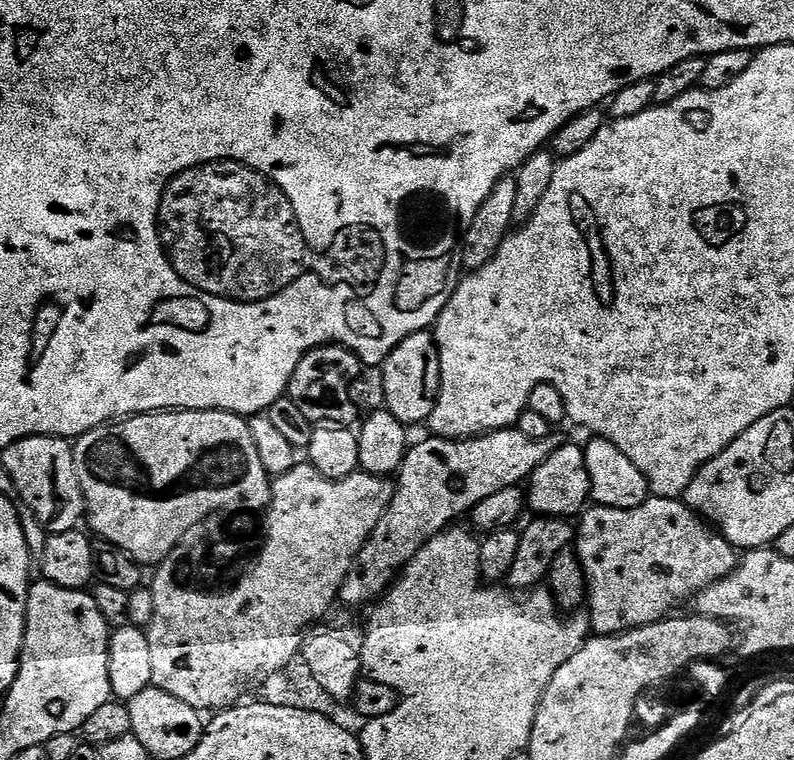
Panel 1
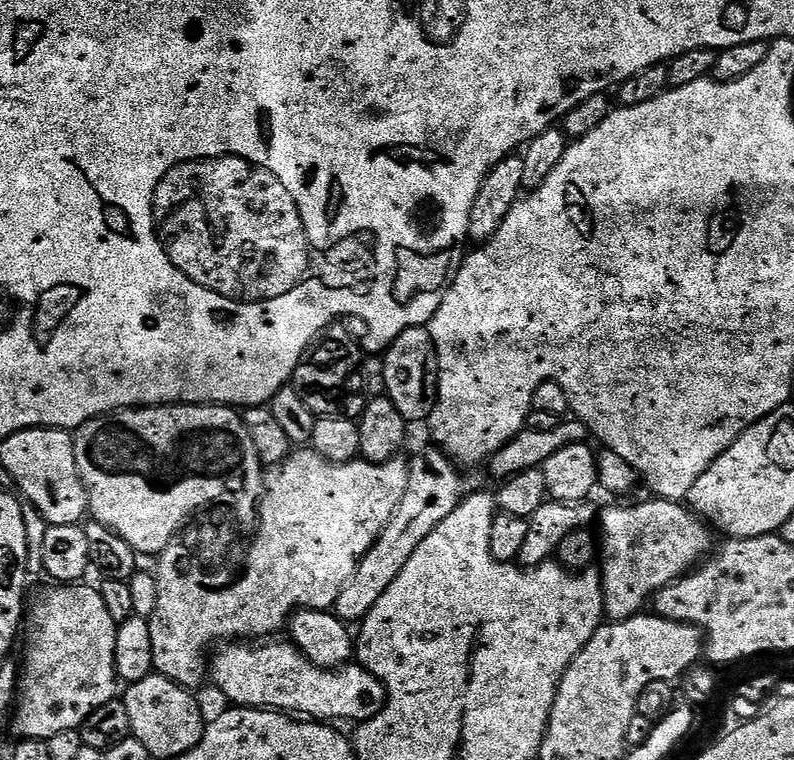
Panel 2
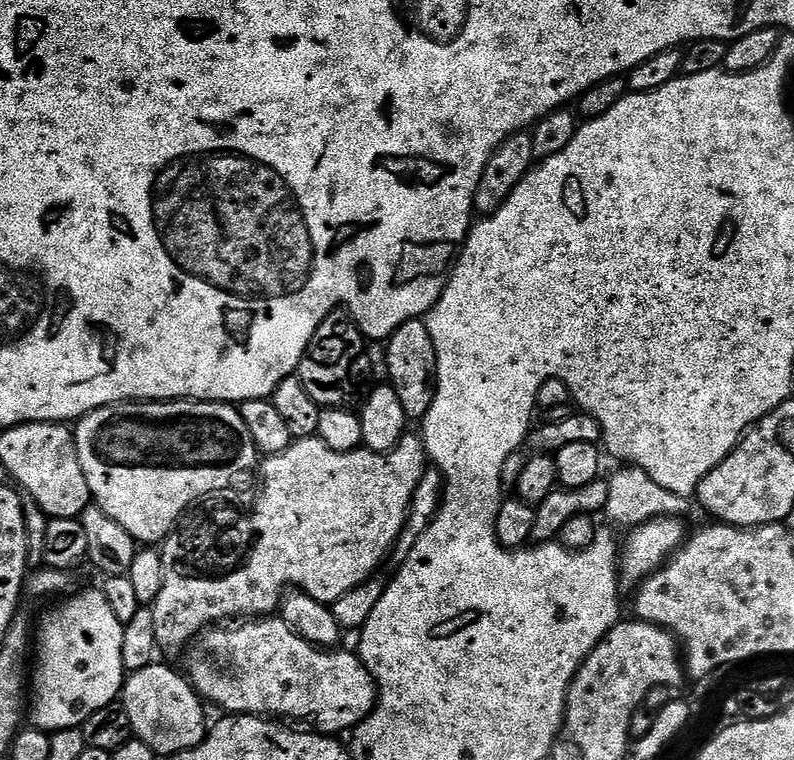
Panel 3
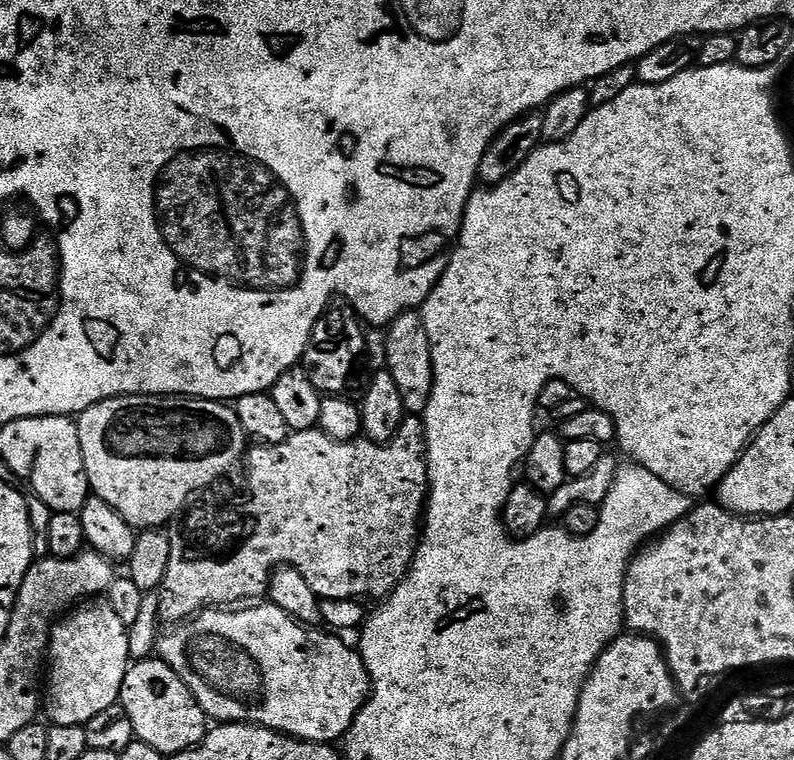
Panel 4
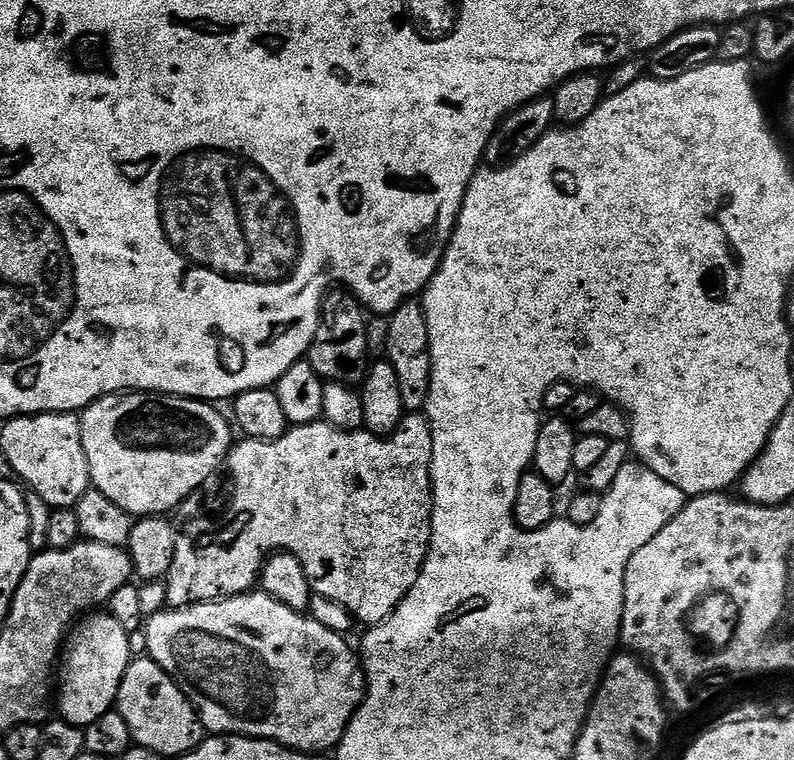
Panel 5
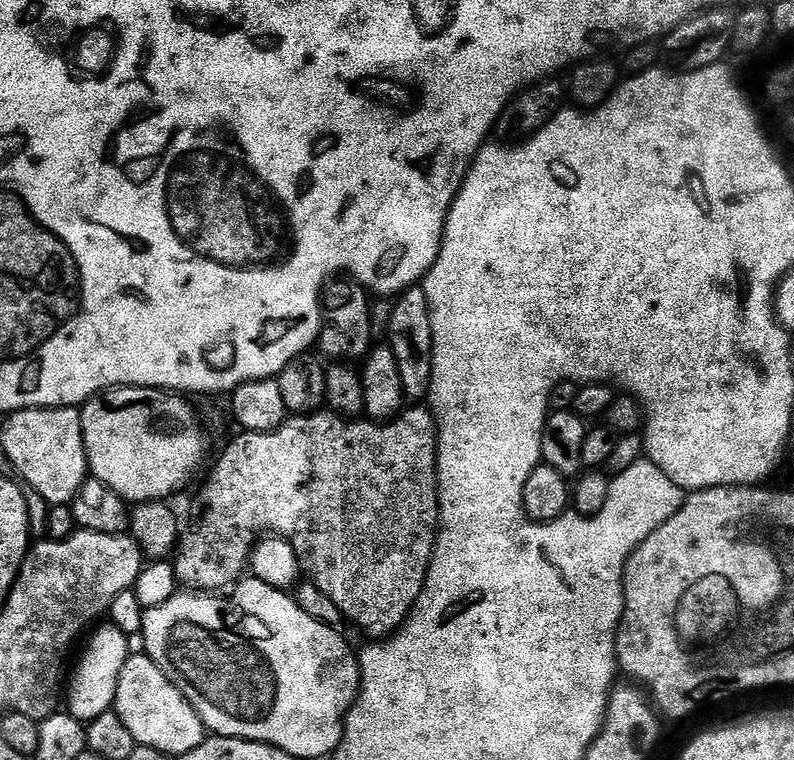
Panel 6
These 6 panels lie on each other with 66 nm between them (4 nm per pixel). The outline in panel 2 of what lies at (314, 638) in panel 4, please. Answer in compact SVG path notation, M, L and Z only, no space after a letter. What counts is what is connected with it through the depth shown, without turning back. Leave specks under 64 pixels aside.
M272 638L267 642L232 642L227 646L221 647L224 648L220 652L220 657L217 660L214 660L214 668L216 664L216 673L211 673L210 680L213 680L214 683L220 687L220 692L225 696L226 699L232 700L233 705L243 706L245 708L266 708L269 710L285 710L290 714L303 714L308 718L315 718L320 722L340 722L336 720L356 720L355 722L363 722L374 718L382 709L388 705L388 690L385 688L384 683L380 681L379 678L375 676L374 673L369 672L367 668L361 666L356 662L349 662L344 665L342 668L337 668L335 670L330 668L319 668L314 662L307 659L304 656L304 653L296 647L295 644L289 642L287 639L276 640L280 638Z

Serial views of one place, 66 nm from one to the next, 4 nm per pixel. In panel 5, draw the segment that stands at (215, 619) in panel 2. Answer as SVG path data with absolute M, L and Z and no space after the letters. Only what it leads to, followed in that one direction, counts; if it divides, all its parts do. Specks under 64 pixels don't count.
M408 414L400 422L400 427L385 438L367 430L358 432L343 432L327 422L315 424L297 424L289 427L288 432L277 440L250 440L247 438L233 443L228 452L232 456L232 471L238 481L236 487L236 506L240 516L236 526L228 532L228 537L220 540L218 545L206 546L203 550L197 548L185 549L177 553L166 577L168 589L168 608L185 608L187 604L203 604L214 600L222 600L229 596L241 596L244 592L253 591L257 587L260 570L270 554L281 550L288 552L306 570L306 578L312 584L315 595L342 605L347 612L364 623L364 626L381 624L410 594L414 582L418 582L418 574L424 565L424 559L432 537L432 431L428 425L428 417L424 414Z

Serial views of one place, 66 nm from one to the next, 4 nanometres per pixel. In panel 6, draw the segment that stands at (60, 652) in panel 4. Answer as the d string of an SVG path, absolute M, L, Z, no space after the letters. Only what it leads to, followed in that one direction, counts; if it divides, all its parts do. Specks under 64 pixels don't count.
M111 626L99 628L97 627L87 637L88 645L85 646L76 669L73 672L71 669L70 679L66 684L66 708L75 720L85 722L93 720L98 718L98 714L106 714L115 705L118 678L122 674L122 666L126 666L130 655L128 637L122 634L122 630Z

